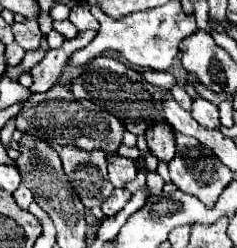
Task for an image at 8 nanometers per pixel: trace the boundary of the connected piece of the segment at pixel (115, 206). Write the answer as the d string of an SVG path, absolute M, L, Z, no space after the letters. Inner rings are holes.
M114 189L112 191L112 195L102 203L102 211L104 211L104 215L114 215L114 213L118 213L128 201L130 201L130 191L128 189Z

